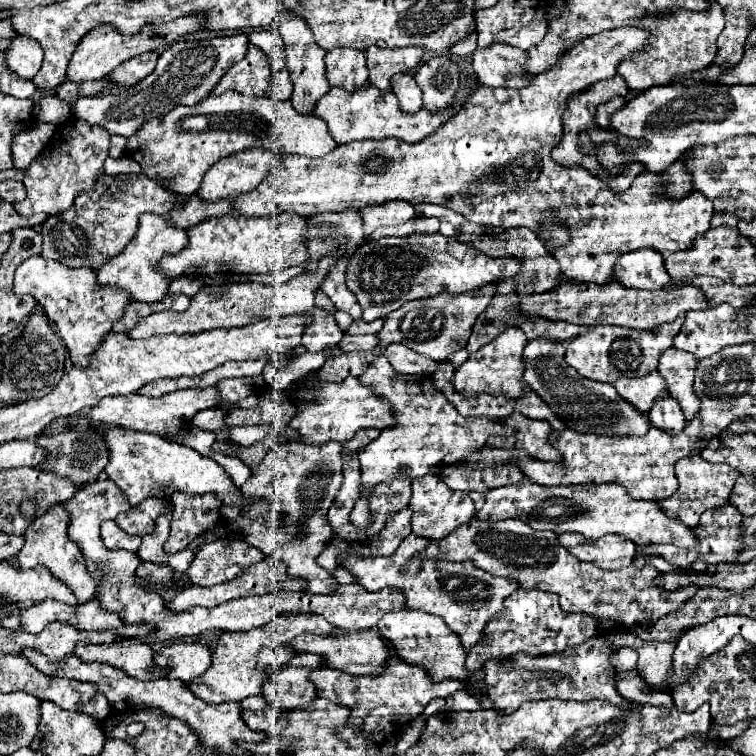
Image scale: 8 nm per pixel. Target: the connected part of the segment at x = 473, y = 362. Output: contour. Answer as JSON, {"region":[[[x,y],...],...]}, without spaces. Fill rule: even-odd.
{"region":[[[508,327],[504,333],[500,333],[494,341],[480,347],[476,353],[470,353],[470,357],[456,369],[456,375],[452,377],[452,383],[462,393],[506,393],[508,397],[518,397],[522,391],[522,347],[524,341],[528,341],[520,327]]]}

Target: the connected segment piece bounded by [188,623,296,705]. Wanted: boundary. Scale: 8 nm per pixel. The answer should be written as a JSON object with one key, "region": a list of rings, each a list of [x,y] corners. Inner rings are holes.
{"region":[[[274,623],[262,625],[260,629],[244,631],[244,633],[224,633],[218,641],[218,647],[214,649],[214,659],[204,677],[198,677],[188,685],[196,693],[196,697],[204,699],[210,705],[228,703],[228,701],[240,701],[244,697],[256,695],[262,691],[262,685],[268,679],[268,671],[274,667],[278,669],[286,661],[296,655],[296,651],[286,649],[286,645],[276,645],[272,649],[272,635],[274,635]]]}

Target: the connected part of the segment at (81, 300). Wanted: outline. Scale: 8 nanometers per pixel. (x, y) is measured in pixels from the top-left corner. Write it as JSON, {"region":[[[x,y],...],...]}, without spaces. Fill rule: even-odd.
{"region":[[[34,255],[26,259],[14,273],[14,293],[16,295],[32,295],[38,305],[44,309],[46,317],[56,325],[56,333],[64,339],[72,363],[86,365],[88,353],[100,345],[104,333],[110,333],[112,323],[120,319],[124,313],[124,305],[128,303],[128,295],[118,289],[100,289],[96,285],[94,269],[68,269],[60,265],[60,261],[44,259]]]}

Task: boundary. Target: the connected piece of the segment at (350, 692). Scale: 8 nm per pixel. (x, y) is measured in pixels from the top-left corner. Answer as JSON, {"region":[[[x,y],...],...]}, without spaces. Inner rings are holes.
{"region":[[[402,659],[392,661],[392,669],[388,673],[382,673],[378,677],[356,677],[338,669],[318,669],[310,675],[312,683],[318,687],[318,695],[336,703],[344,705],[352,711],[352,725],[364,725],[366,729],[386,729],[388,733],[394,733],[400,729],[400,725],[410,723],[416,719],[424,707],[436,699],[436,697],[448,697],[460,689],[468,689],[482,685],[484,683],[484,669],[476,671],[474,675],[468,677],[468,681],[458,681],[458,679],[444,679],[440,683],[432,681],[432,675],[428,669],[420,665],[410,665]]]}

